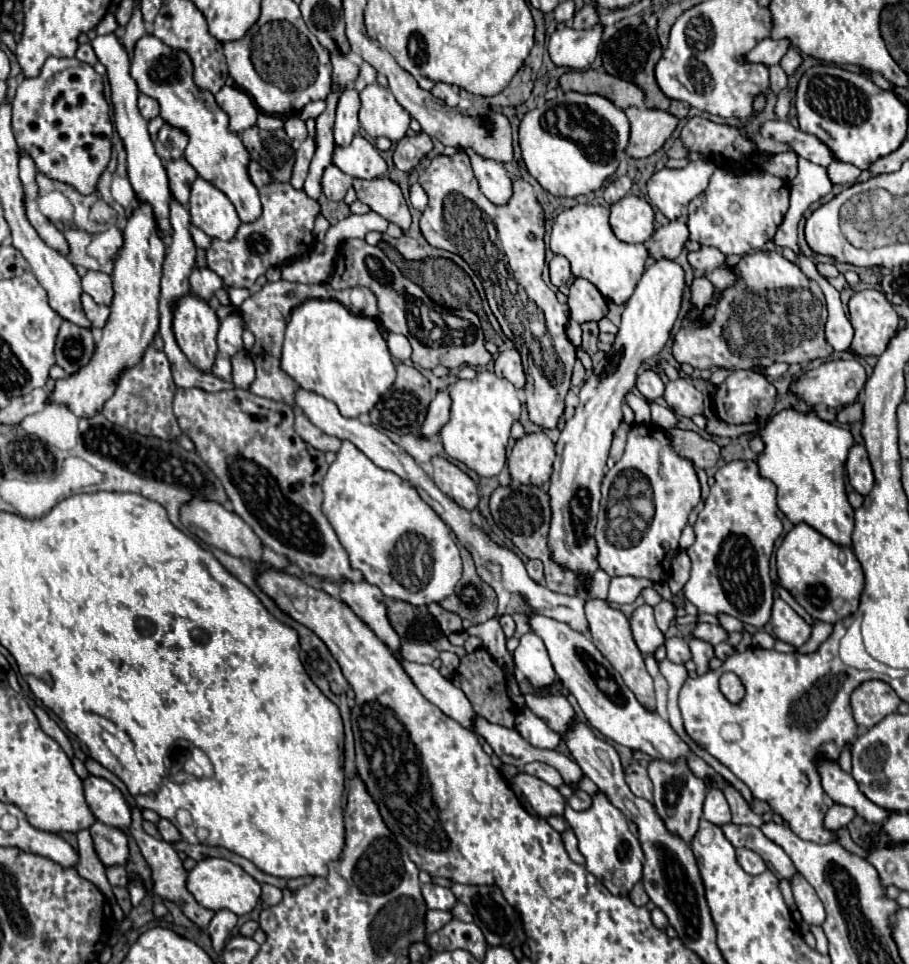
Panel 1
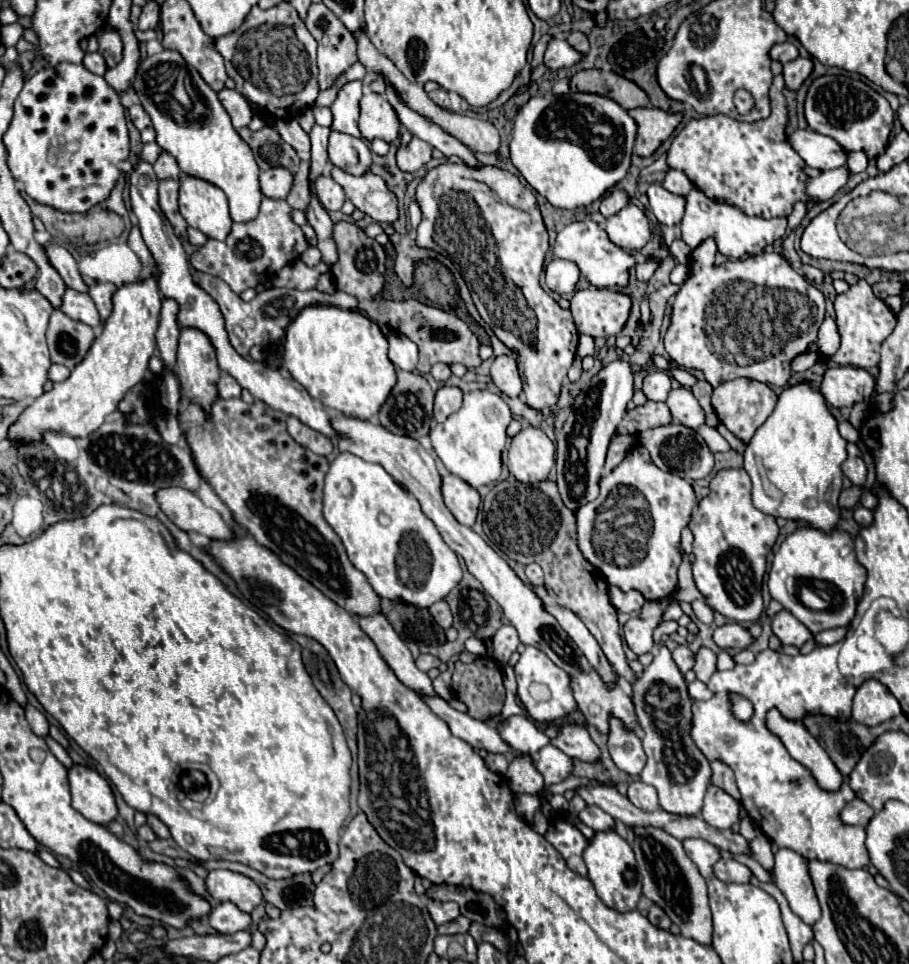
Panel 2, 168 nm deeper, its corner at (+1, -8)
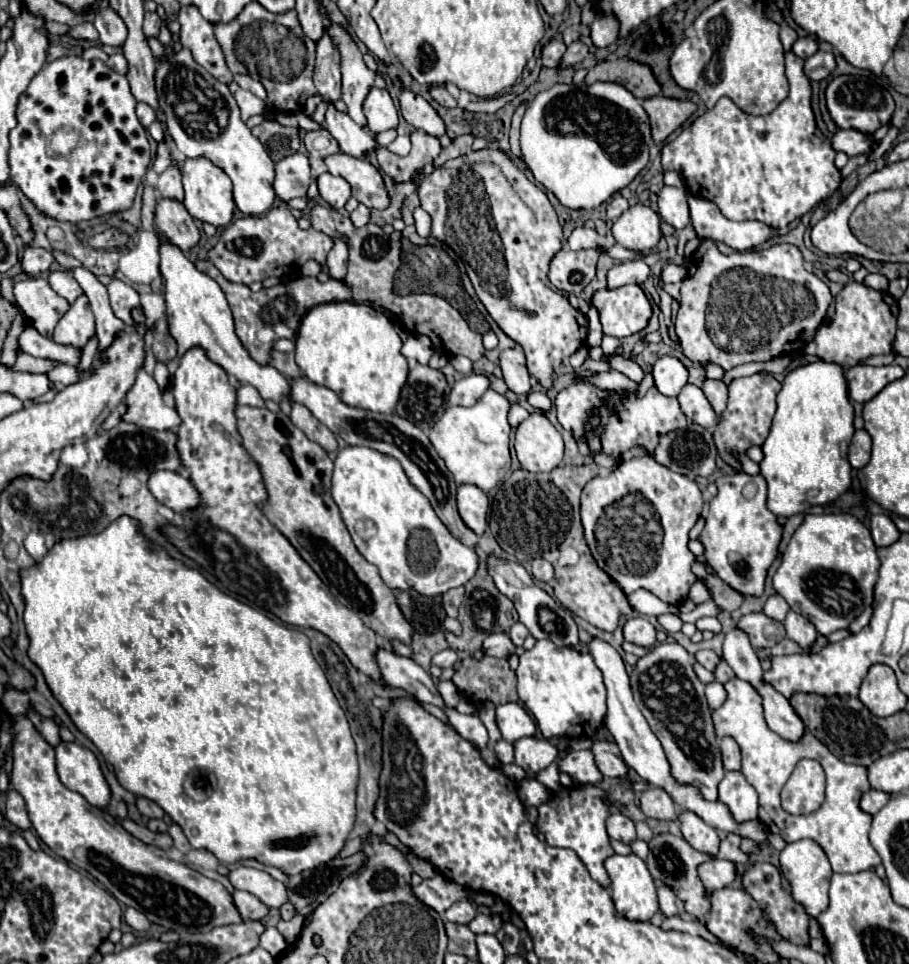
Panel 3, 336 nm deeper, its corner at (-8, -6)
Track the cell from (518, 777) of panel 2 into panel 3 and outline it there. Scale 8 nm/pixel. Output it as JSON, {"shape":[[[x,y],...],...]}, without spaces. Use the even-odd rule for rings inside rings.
{"shape":[[[527,736],[515,742],[515,764],[525,768],[531,776],[541,768],[547,768],[557,754],[559,750],[549,740],[537,736]]]}

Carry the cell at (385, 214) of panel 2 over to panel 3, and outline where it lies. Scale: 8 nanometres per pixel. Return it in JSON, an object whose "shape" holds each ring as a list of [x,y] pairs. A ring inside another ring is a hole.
{"shape":[[[345,152],[325,158],[325,166],[333,176],[341,176],[351,184],[353,198],[369,208],[387,208],[389,196],[379,170],[367,158],[355,158]]]}

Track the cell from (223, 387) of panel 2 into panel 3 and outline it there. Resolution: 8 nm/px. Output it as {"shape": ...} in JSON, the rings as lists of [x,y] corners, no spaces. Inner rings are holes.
{"shape":[[[239,386],[237,388],[237,402],[247,404],[247,406],[265,408],[265,400],[261,398],[261,394],[253,386]]]}

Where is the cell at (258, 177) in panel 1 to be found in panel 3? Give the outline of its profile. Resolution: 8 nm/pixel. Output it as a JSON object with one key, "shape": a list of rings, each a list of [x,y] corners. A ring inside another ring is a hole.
{"shape":[[[295,152],[275,164],[275,194],[281,200],[291,200],[297,196],[307,196],[311,184],[309,160],[303,152]]]}

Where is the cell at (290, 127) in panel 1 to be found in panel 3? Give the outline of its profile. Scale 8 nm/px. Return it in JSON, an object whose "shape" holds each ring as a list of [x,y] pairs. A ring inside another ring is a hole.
{"shape":[[[325,128],[307,132],[305,138],[303,138],[303,144],[305,144],[311,158],[325,158],[325,156],[337,154],[341,150],[337,140]]]}

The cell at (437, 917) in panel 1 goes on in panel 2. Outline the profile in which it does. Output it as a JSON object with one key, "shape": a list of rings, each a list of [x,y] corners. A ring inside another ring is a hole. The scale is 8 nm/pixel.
{"shape":[[[458,916],[452,922],[440,924],[438,934],[464,934],[468,930],[468,926],[470,926],[470,920],[464,918],[464,916]]]}

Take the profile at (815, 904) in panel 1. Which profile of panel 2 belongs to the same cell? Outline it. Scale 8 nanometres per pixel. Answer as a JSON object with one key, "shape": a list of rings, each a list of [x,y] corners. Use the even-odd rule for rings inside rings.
{"shape":[[[788,848],[776,852],[774,882],[790,902],[792,912],[806,924],[812,926],[820,918],[820,906],[808,876],[808,866],[800,854]]]}

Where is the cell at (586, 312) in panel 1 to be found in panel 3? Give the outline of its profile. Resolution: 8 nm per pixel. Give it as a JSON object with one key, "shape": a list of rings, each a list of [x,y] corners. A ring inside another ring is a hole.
{"shape":[[[637,284],[619,290],[597,290],[591,302],[599,310],[603,332],[617,338],[641,332],[653,314],[649,298]]]}

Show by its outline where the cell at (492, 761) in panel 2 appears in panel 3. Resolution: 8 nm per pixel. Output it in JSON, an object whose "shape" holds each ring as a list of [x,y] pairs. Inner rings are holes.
{"shape":[[[499,740],[495,746],[493,746],[497,758],[501,764],[511,764],[513,762],[513,744],[507,742],[507,740]]]}

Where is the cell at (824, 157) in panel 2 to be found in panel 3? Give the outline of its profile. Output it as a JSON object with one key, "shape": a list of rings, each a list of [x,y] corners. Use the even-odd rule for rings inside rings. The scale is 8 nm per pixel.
{"shape":[[[839,130],[833,136],[833,148],[837,152],[847,152],[847,156],[857,156],[863,152],[869,152],[871,146],[875,144],[873,134],[865,134],[859,130]]]}

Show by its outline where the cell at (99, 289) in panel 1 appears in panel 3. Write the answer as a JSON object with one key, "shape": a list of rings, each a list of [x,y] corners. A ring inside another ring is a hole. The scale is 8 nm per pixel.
{"shape":[[[117,278],[111,280],[111,284],[107,286],[107,290],[109,290],[111,308],[113,308],[115,316],[121,318],[127,326],[135,326],[135,320],[133,320],[133,316],[131,316],[131,310],[141,308],[137,290],[135,290],[133,286],[125,284],[123,280],[117,280]]]}

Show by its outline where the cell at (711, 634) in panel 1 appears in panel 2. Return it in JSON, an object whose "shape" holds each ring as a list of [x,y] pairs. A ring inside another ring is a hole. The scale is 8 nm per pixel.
{"shape":[[[726,624],[716,628],[712,634],[712,640],[720,650],[742,650],[754,642],[750,632],[740,624]]]}

